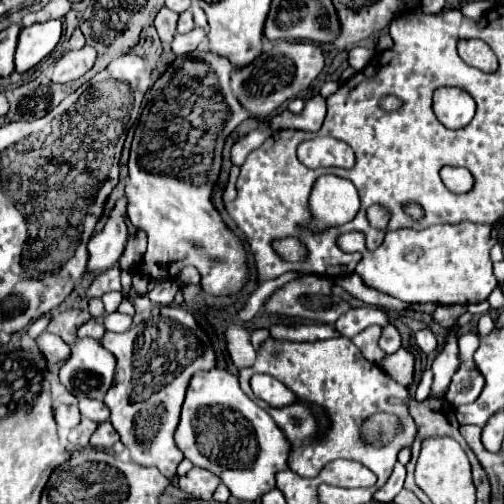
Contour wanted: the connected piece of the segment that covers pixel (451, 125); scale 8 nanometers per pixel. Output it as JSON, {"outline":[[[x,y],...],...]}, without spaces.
{"outline":[[[438,87],[432,97],[432,109],[448,129],[460,129],[474,117],[474,99],[458,87]]]}

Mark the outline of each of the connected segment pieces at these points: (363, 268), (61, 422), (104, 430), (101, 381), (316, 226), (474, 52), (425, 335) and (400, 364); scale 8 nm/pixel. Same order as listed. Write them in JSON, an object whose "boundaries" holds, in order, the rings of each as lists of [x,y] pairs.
{"boundaries":[[[[470,221],[456,225],[434,225],[424,231],[388,231],[384,243],[378,249],[362,251],[362,259],[356,265],[356,271],[366,285],[408,303],[480,303],[486,301],[496,287],[490,261],[490,249],[496,241],[496,225],[478,225]]],[[[58,405],[56,407],[56,423],[62,429],[72,429],[80,421],[80,411],[76,405]]],[[[104,421],[104,423],[100,423],[98,429],[94,431],[94,435],[92,435],[92,439],[90,439],[90,445],[96,447],[96,449],[112,449],[112,445],[114,445],[116,441],[120,441],[118,433],[114,431],[114,427],[112,427],[110,421]]],[[[80,339],[72,345],[72,357],[60,369],[60,381],[78,399],[104,399],[114,379],[116,359],[96,339]]],[[[320,175],[308,197],[310,221],[304,229],[322,233],[348,223],[360,209],[360,199],[352,181],[336,175]]],[[[460,39],[458,41],[458,55],[462,57],[462,61],[466,61],[468,65],[472,65],[480,71],[494,73],[498,69],[496,55],[492,53],[490,45],[484,43],[482,39]]],[[[422,329],[416,333],[416,345],[424,351],[424,353],[432,353],[436,349],[436,335],[430,329]]],[[[400,347],[394,355],[388,355],[382,363],[382,369],[402,387],[410,387],[414,381],[414,355],[410,349]]]]}

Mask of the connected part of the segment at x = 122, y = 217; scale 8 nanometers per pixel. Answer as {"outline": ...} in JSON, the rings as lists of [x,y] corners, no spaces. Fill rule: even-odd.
{"outline":[[[126,197],[118,199],[114,203],[114,209],[108,211],[108,219],[102,227],[102,231],[98,231],[90,241],[88,241],[88,251],[90,251],[90,261],[88,261],[88,269],[108,269],[112,267],[128,241],[128,225],[126,225]]]}

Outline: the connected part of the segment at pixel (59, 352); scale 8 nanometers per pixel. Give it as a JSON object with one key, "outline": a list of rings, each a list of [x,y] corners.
{"outline":[[[46,331],[36,339],[36,343],[50,363],[66,361],[70,357],[70,345],[66,345],[58,335],[52,335]]]}

